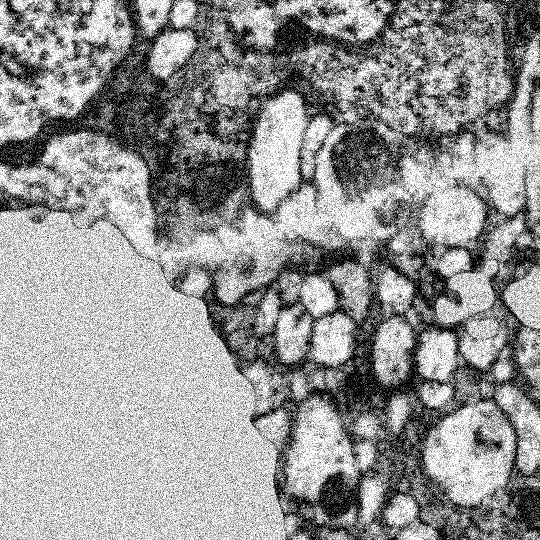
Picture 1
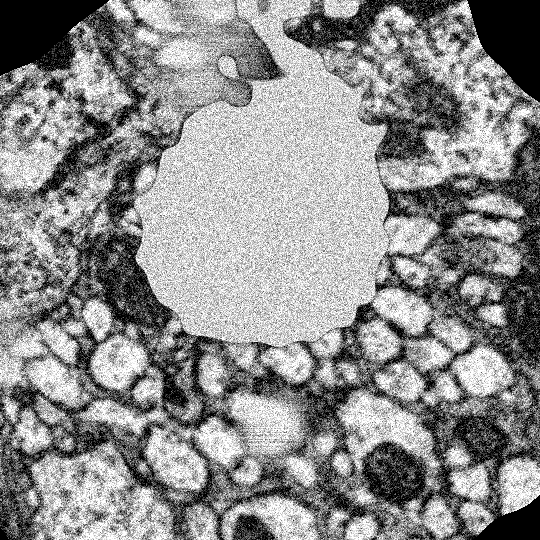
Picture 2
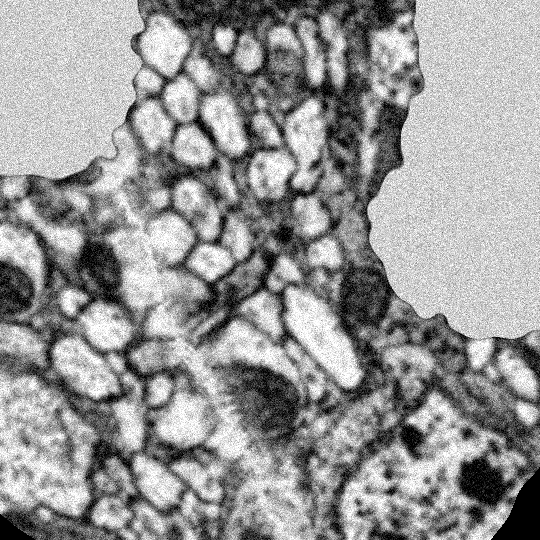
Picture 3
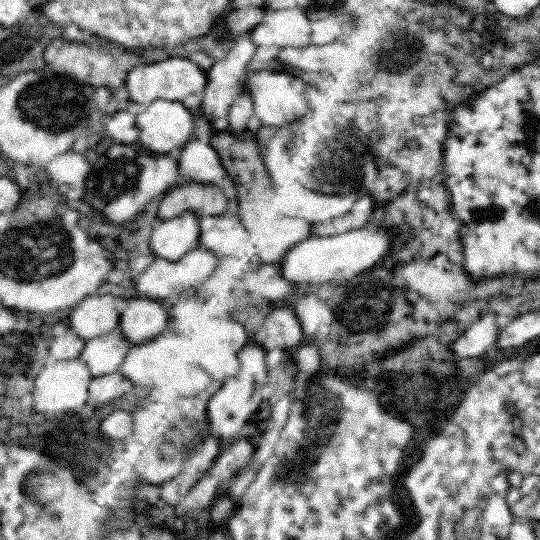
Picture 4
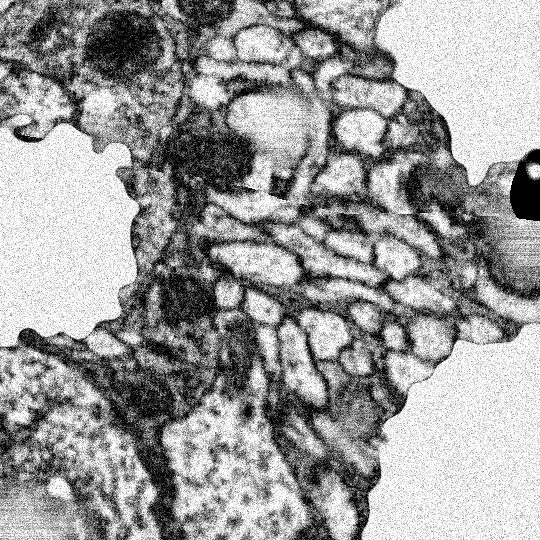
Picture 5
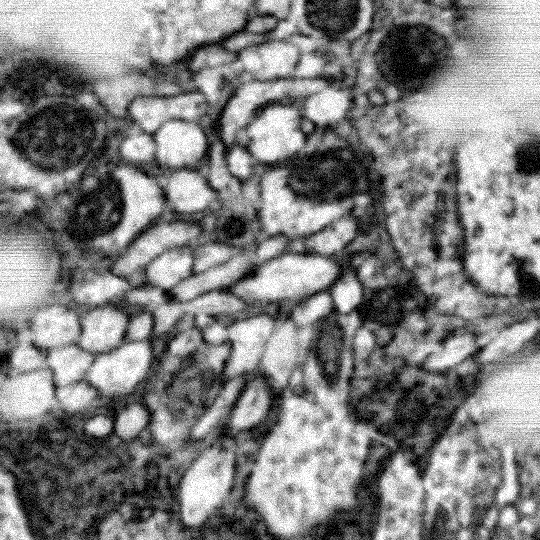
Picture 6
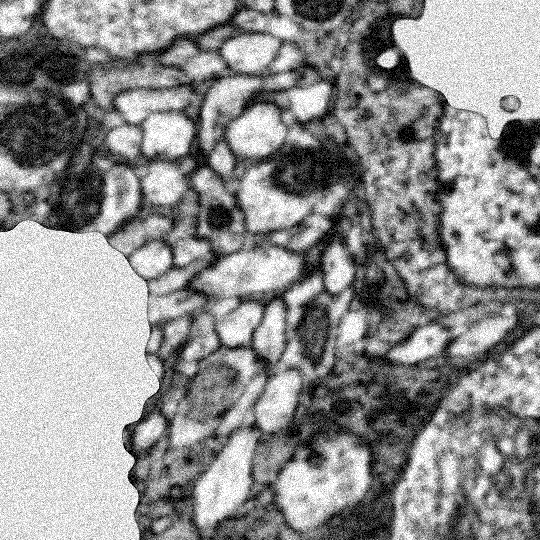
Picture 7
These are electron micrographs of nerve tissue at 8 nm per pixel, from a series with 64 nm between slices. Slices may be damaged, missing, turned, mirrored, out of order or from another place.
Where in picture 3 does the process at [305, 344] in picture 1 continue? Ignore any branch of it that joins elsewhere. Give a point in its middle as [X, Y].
[197, 202]

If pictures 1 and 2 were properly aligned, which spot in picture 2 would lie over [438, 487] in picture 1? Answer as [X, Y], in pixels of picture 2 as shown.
[316, 538]

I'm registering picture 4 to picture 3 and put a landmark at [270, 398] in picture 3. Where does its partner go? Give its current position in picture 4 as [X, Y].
[344, 169]

